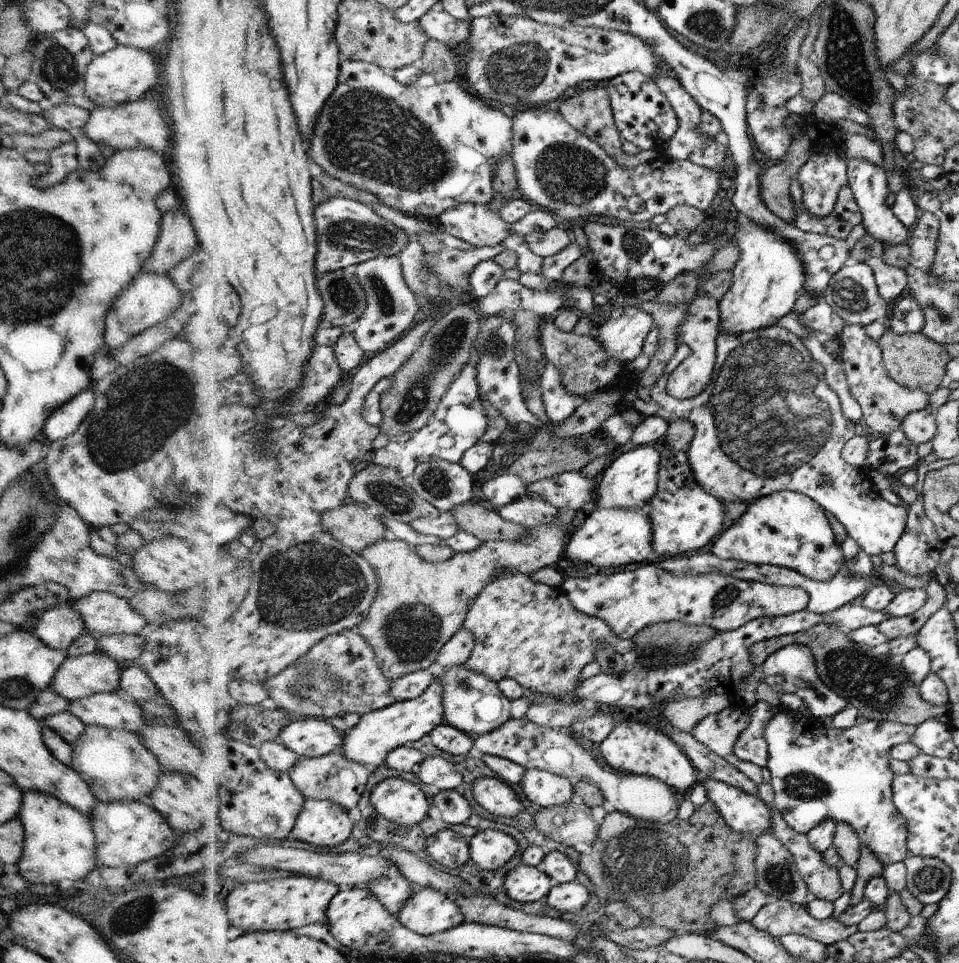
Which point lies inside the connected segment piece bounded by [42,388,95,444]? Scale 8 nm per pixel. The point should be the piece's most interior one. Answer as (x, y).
(64, 421)

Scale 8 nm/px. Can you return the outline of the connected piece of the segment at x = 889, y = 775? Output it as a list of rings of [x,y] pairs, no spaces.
[[[784,708],[780,710],[776,716],[773,716],[771,721],[767,724],[767,728],[765,729],[765,739],[768,740],[769,744],[769,763],[766,768],[771,772],[771,781],[769,783],[773,786],[775,792],[772,804],[781,812],[781,815],[788,823],[788,826],[796,830],[796,832],[807,833],[814,827],[818,827],[819,824],[823,822],[823,819],[832,818],[838,823],[849,824],[856,831],[861,844],[866,848],[869,848],[874,853],[874,856],[877,856],[877,859],[884,867],[903,861],[910,855],[907,847],[907,839],[909,836],[908,824],[903,814],[896,808],[893,800],[893,784],[896,774],[893,772],[889,763],[892,760],[892,750],[898,745],[910,743],[913,739],[914,733],[916,732],[917,726],[902,724],[891,720],[877,721],[874,719],[859,720],[859,722],[856,722],[854,726],[847,729],[837,729],[836,727],[825,728],[822,723],[822,719],[815,717],[814,715]]]

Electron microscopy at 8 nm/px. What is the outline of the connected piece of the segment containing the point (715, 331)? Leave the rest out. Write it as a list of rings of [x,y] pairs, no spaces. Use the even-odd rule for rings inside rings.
[[[708,293],[695,295],[687,310],[687,317],[677,328],[677,342],[687,345],[691,354],[667,373],[667,391],[676,399],[698,396],[711,383],[715,359],[718,357],[716,340],[720,333],[719,320],[722,318],[719,314],[719,300]]]

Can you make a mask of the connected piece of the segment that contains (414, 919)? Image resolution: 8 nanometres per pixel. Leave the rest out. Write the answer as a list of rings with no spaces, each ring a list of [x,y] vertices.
[[[434,887],[413,892],[398,915],[409,929],[421,935],[443,933],[465,921],[454,898]]]

